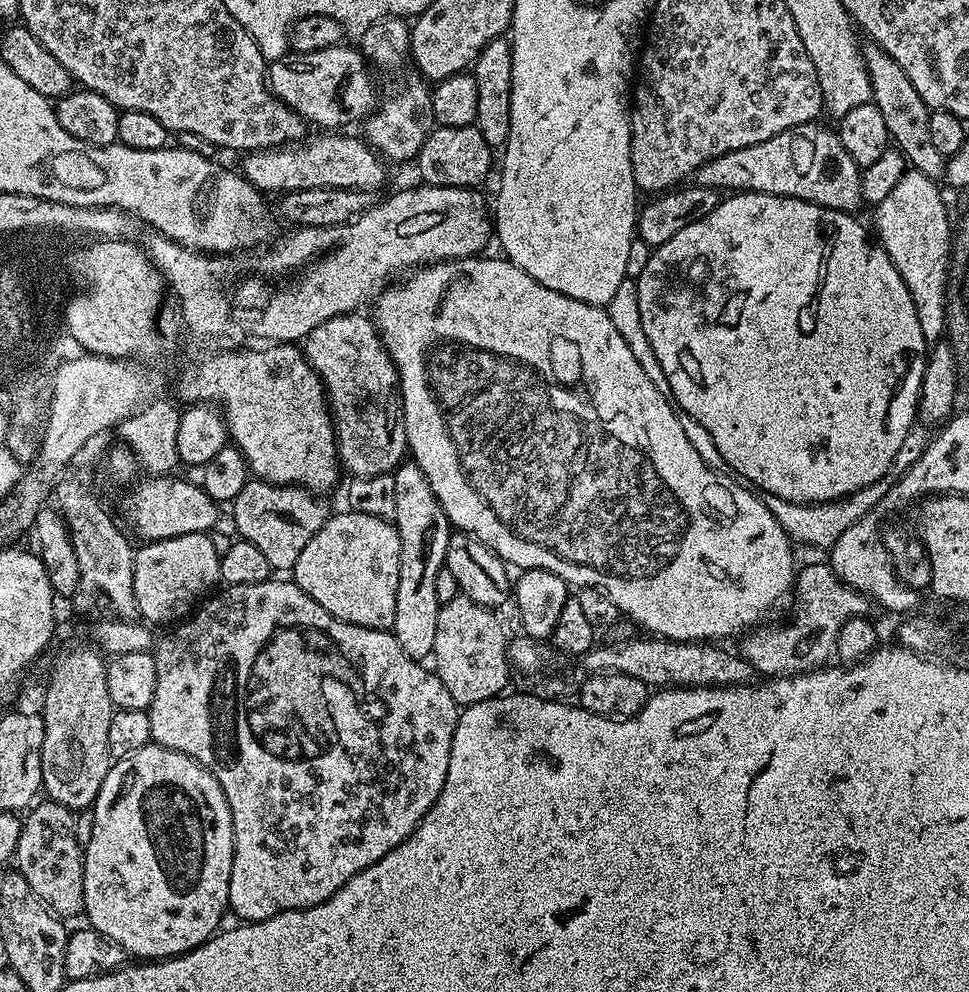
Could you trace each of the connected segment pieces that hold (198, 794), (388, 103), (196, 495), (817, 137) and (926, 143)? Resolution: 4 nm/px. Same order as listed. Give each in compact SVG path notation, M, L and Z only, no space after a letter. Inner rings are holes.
M153 742L142 746L142 750L134 750L134 754L119 757L113 763L102 782L102 790L98 790L98 798L91 810L94 814L94 830L90 844L82 848L84 853L83 915L88 916L87 923L90 927L96 932L101 932L106 938L110 938L110 942L118 942L118 946L122 946L122 950L129 957L141 956L139 959L144 962L180 956L184 952L194 950L200 944L205 944L211 936L215 936L221 927L220 919L223 918L224 912L226 916L229 911L230 870L234 862L234 826L230 818L230 806L226 802L226 794L222 794L222 786L218 786L214 774L210 774L210 770L194 762L194 758L178 750L163 748L161 744Z
M389 16L386 20L378 20L365 32L359 33L359 51L365 61L370 62L373 69L381 68L388 72L388 81L378 96L378 103L370 115L363 121L362 136L371 144L385 161L415 161L422 150L422 142L437 127L432 105L432 88L419 72L409 67L412 51L412 29L407 19ZM376 67L376 68L375 68ZM404 67L408 68L404 68Z
M171 475L148 476L144 480L137 479L128 500L125 502L124 512L128 516L127 527L141 536L141 541L169 540L178 538L182 534L202 532L211 533L212 527L220 520L217 501L211 500L204 493L199 484L191 484L187 478L172 480Z
M813 122L790 126L790 130L782 130L782 134L766 138L766 142L742 146L742 150L730 150L698 166L694 177L695 187L714 188L728 194L761 192L789 196L839 212L859 213L859 208L864 204L860 185L862 170L854 158L846 154L846 146L842 146L839 135L822 125Z
M870 44L864 48L864 61L870 74L871 101L882 111L886 128L895 147L903 153L905 161L913 171L918 171L934 181L941 181L944 177L946 158L932 145L930 135L928 109L918 90L910 83L910 78L903 73L898 62L895 62L880 47Z

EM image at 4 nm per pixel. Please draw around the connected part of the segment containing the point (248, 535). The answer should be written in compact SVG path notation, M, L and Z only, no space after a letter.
M255 478L249 479L246 486L242 486L242 494L238 494L231 502L232 520L236 523L235 535L241 540L250 542L258 546L258 550L266 557L266 562L274 570L290 570L294 562L298 562L298 554L302 554L302 549L306 547L306 542L322 530L325 520L328 519L329 509L324 509L324 504L319 495L308 492L304 488L297 488L294 484L271 484L265 480Z

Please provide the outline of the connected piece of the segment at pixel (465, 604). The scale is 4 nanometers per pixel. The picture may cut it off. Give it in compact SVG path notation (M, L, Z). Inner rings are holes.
M463 594L450 598L450 602L440 605L438 631L434 634L431 659L436 660L434 671L437 678L442 682L442 686L446 686L446 690L450 690L450 698L454 698L457 706L494 700L507 689L504 687L508 684L508 672L510 673L508 662L510 632L504 629L503 622L496 615L493 609L482 606Z

